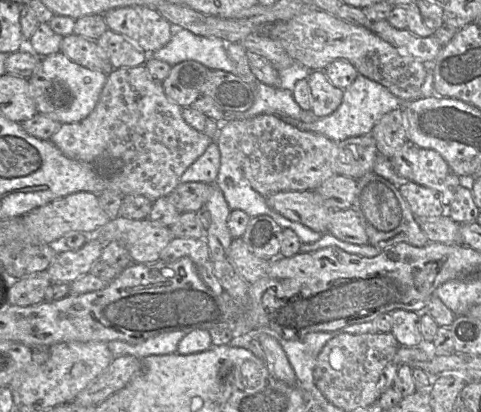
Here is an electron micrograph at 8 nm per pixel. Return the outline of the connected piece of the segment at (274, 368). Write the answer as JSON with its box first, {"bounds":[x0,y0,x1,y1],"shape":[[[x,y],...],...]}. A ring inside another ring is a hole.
{"bounds":[257,334,297,384],"shape":[[[261,334],[257,340],[263,347],[269,373],[286,384],[297,384],[296,374],[279,342],[267,334]]]}

